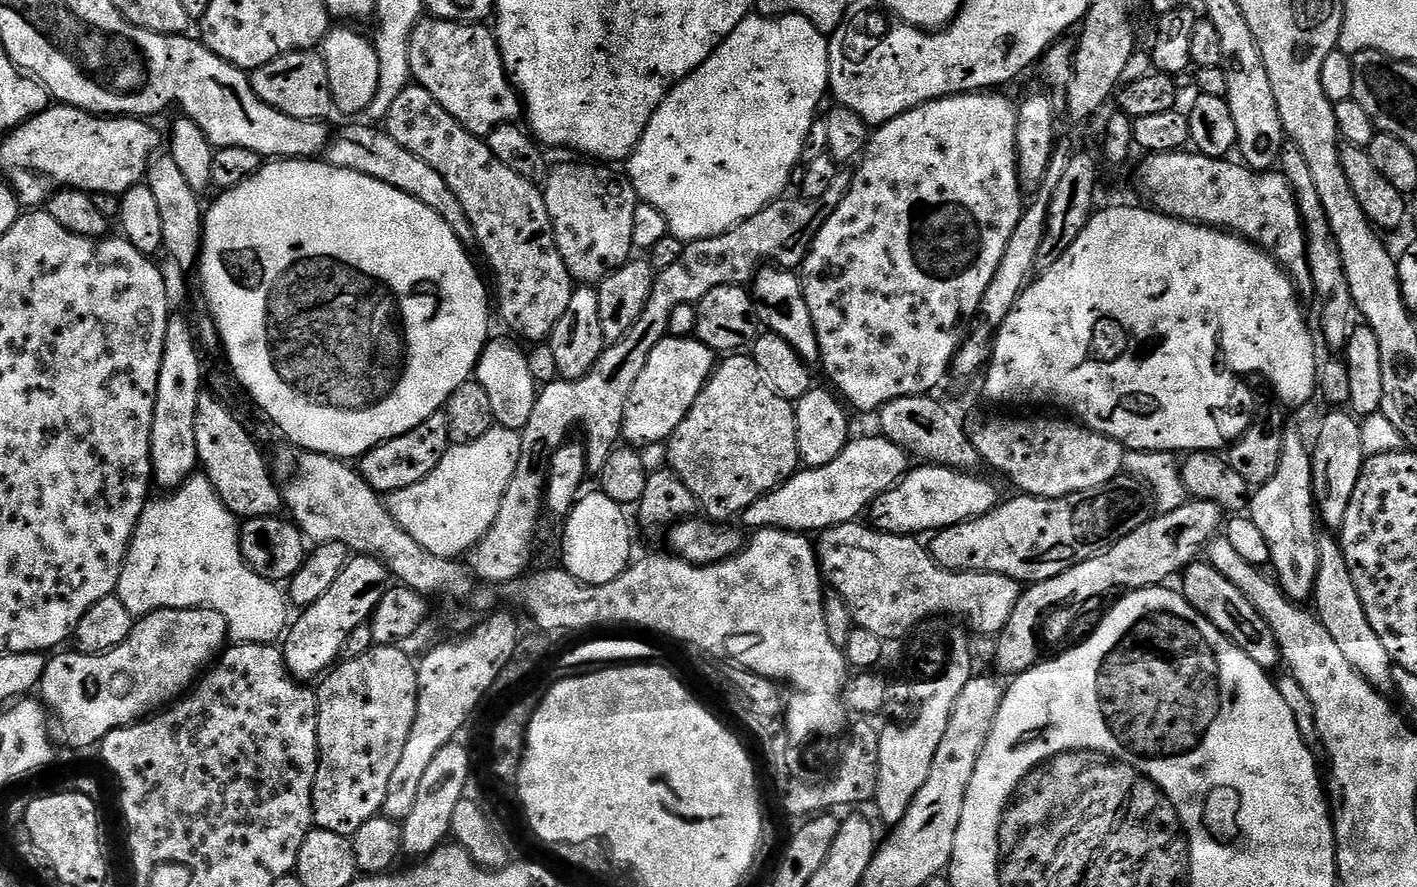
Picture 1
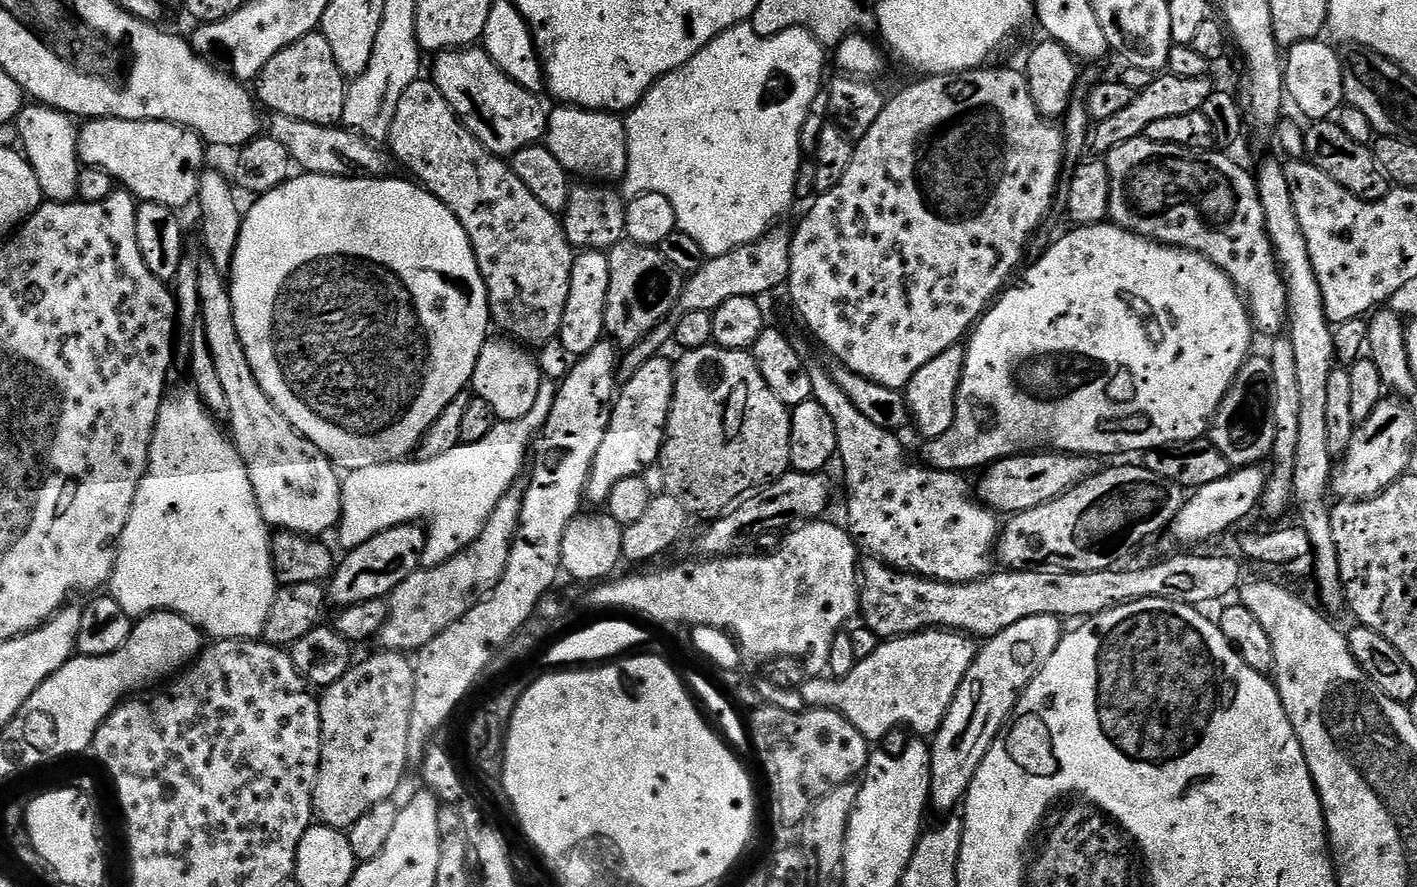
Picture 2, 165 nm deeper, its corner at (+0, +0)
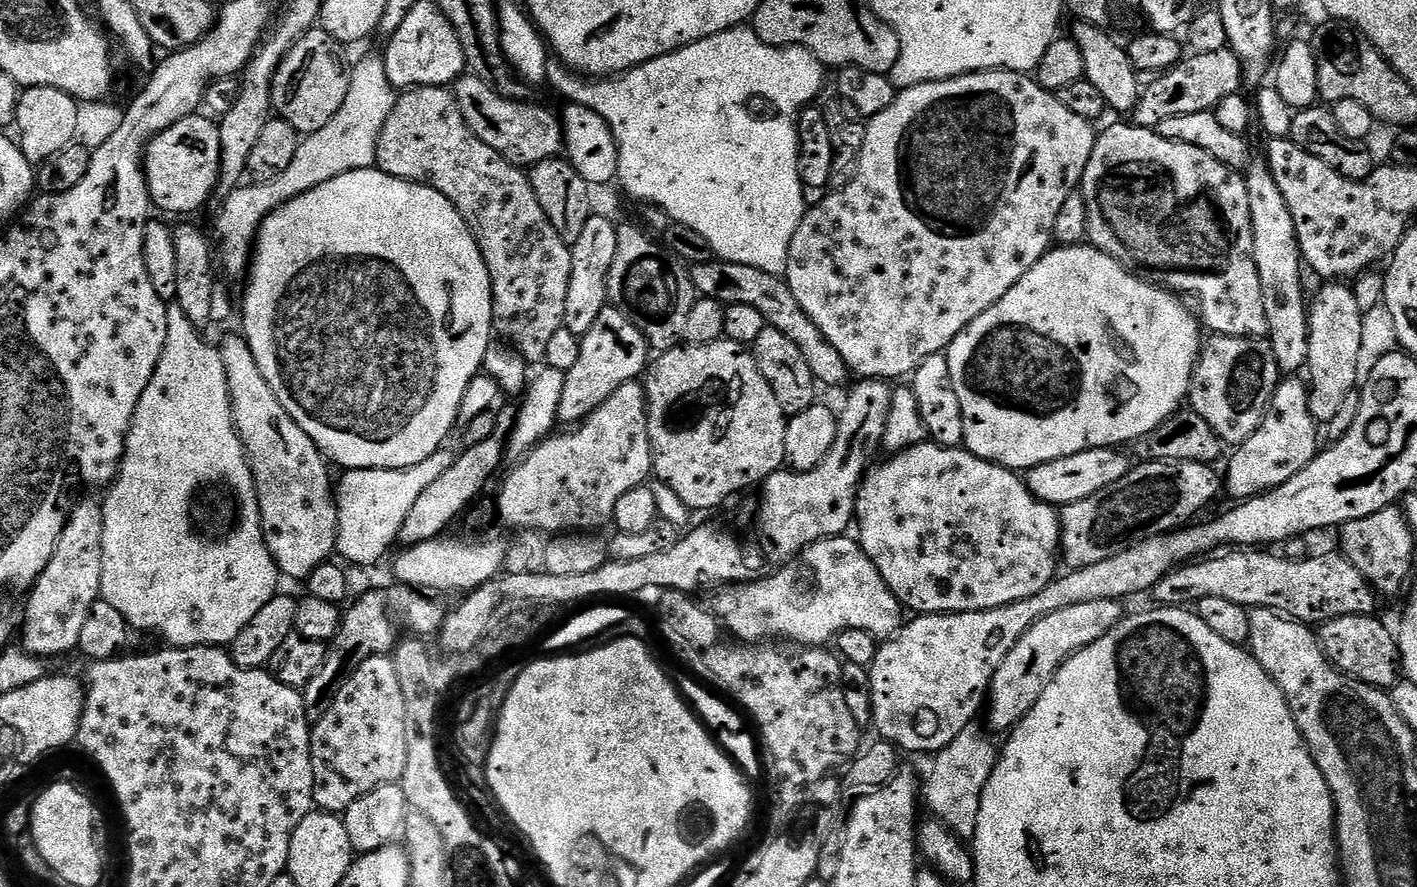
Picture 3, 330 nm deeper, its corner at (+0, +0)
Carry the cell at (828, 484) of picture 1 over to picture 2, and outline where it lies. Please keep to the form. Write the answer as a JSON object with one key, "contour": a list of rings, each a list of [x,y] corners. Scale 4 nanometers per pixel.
{"contour":[[[1111,222],[1085,228],[1076,226],[1071,230],[1073,232],[1065,231],[1052,241],[1052,245],[1041,256],[1035,257],[1031,261],[1032,265],[1023,269],[1024,277],[1001,292],[995,303],[976,321],[966,340],[954,426],[950,426],[950,430],[946,430],[942,438],[927,441],[923,445],[925,448],[922,460],[928,467],[943,472],[968,474],[971,473],[971,468],[983,469],[1007,456],[1032,454],[1037,450],[1055,450],[1060,454],[1079,454],[1093,458],[1116,456],[1120,448],[1124,452],[1143,454],[1151,448],[1201,439],[1209,431],[1212,417],[1215,416],[1222,398],[1253,351],[1252,318],[1244,297],[1231,278],[1202,254],[1185,248],[1174,248],[1170,244],[1158,244],[1155,240],[1136,236]]]}

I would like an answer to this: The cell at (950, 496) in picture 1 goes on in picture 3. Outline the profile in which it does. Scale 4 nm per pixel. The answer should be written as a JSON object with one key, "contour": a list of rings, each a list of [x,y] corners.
{"contour":[[[1088,447],[1085,452],[1070,454],[1066,458],[1058,458],[1054,462],[1042,462],[1042,466],[1034,466],[1033,468],[1027,469],[1026,483],[1028,489],[1030,489],[1043,504],[1063,506],[1073,504],[1074,502],[1082,502],[1082,498],[1090,498],[1090,494],[1098,494],[1098,490],[1106,490],[1106,486],[1114,486],[1114,482],[1118,482],[1118,478],[1122,478],[1128,473],[1130,467],[1129,457],[1127,455],[1124,457],[1120,452],[1123,451],[1117,450],[1115,447]]]}

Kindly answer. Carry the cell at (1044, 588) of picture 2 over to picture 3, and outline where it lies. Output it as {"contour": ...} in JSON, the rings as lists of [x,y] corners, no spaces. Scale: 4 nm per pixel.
{"contour":[[[1228,550],[1225,556],[1213,555],[1199,562],[1189,562],[1168,572],[1152,587],[1150,596],[1160,606],[1194,606],[1202,598],[1227,598],[1230,602],[1238,602],[1238,606],[1246,609],[1269,608],[1271,612],[1279,612],[1289,620],[1298,620],[1309,626],[1325,624],[1334,618],[1347,616],[1376,616],[1376,600],[1378,593],[1370,587],[1366,578],[1339,551],[1333,550],[1325,556],[1308,556],[1305,560],[1287,560],[1284,556],[1275,556],[1272,550]]]}

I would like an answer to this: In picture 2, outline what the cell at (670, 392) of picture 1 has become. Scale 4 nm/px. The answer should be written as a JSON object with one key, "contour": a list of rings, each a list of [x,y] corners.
{"contour":[[[663,355],[650,358],[638,374],[623,381],[614,400],[610,426],[598,454],[594,454],[594,466],[588,479],[587,503],[592,506],[607,505],[610,490],[614,490],[622,478],[647,473],[647,468],[657,463],[660,448],[664,445],[664,431],[668,425],[668,415],[672,405],[672,395],[676,385],[676,370],[673,361],[664,360]]]}

